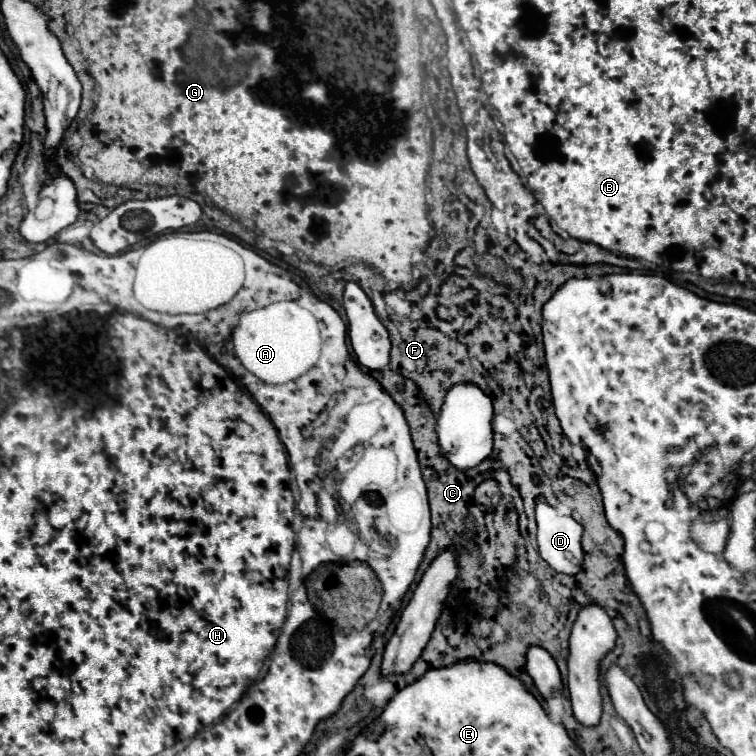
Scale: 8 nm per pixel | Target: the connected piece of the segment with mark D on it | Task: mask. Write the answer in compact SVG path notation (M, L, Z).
M537 504L537 542L541 558L555 570L575 576L583 564L581 524L549 504Z

